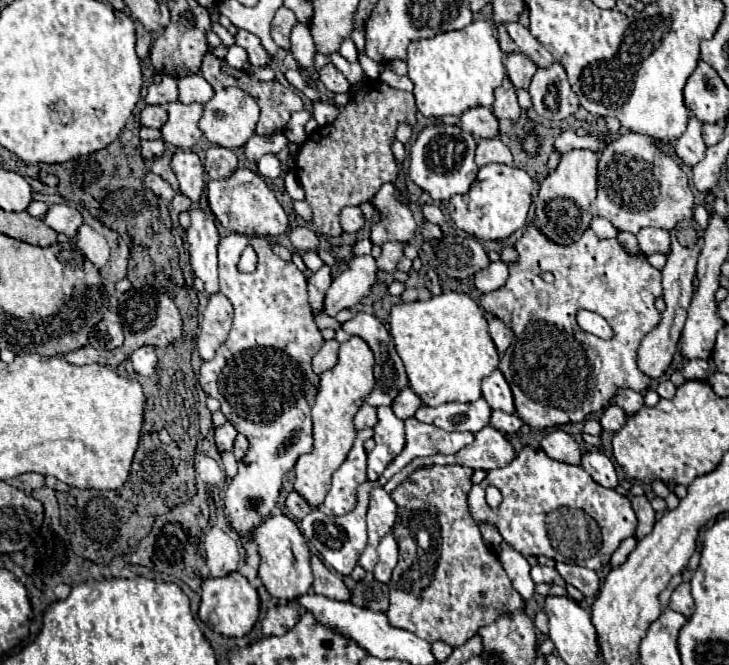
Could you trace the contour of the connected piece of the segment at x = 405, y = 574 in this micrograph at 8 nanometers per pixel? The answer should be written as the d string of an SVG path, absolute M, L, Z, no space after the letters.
M462 465L420 467L418 471L414 471L412 475L408 475L408 479L404 479L404 481L390 493L392 501L394 501L396 507L398 507L398 517L400 517L400 519L396 519L394 531L392 531L392 533L394 533L394 539L398 541L400 557L398 557L398 565L394 567L392 577L390 577L390 583L388 583L388 587L390 587L390 607L388 607L388 611L386 611L388 623L390 623L392 627L406 629L406 631L410 631L410 633L414 633L414 635L420 635L422 639L426 639L426 641L430 641L430 643L434 643L434 641L444 641L444 643L448 643L450 647L460 647L460 645L464 645L468 639L472 639L472 637L476 635L476 631L478 631L482 625L492 623L500 613L512 613L512 611L524 609L522 597L514 591L514 587L512 587L512 583L510 583L510 579L508 579L504 567L500 565L500 561L498 561L498 557L494 555L494 551L484 543L478 525L474 523L474 519L472 519L470 513L468 513L466 497L468 497L468 491L470 491L470 487L472 487L470 477L472 477L472 471L466 469L466 467L462 467Z

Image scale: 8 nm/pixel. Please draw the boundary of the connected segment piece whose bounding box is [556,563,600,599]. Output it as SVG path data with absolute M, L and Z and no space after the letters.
M556 563L558 573L564 577L564 581L570 585L574 585L578 591L582 591L586 597L594 599L598 595L600 589L600 579L594 571L586 569L586 567L578 567L578 565L568 565L568 563Z

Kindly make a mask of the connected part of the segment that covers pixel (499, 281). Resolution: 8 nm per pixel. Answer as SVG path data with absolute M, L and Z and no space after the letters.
M496 261L496 263L490 263L486 269L482 269L474 275L474 287L482 293L490 293L490 291L502 287L506 283L506 279L508 279L506 263Z

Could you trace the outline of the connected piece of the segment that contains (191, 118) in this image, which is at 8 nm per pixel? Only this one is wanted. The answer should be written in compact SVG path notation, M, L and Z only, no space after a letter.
M175 101L168 105L168 121L164 123L162 139L180 149L190 149L200 137L202 131L198 127L198 119L202 117L204 107L199 103L188 105Z

